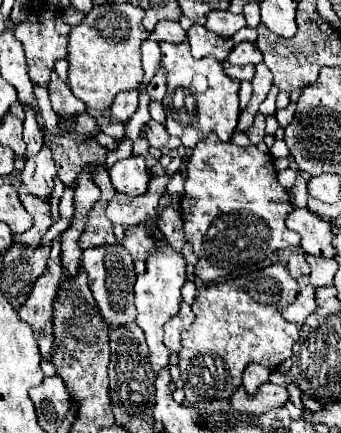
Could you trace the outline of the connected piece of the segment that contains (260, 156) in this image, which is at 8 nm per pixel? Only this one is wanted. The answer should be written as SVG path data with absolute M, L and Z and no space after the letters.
M215 134L201 140L187 164L185 194L181 198L185 236L199 256L195 276L217 282L241 266L265 260L275 250L299 246L299 234L285 226L285 216L291 210L289 192L279 184L269 154L253 144L243 148L221 142Z

